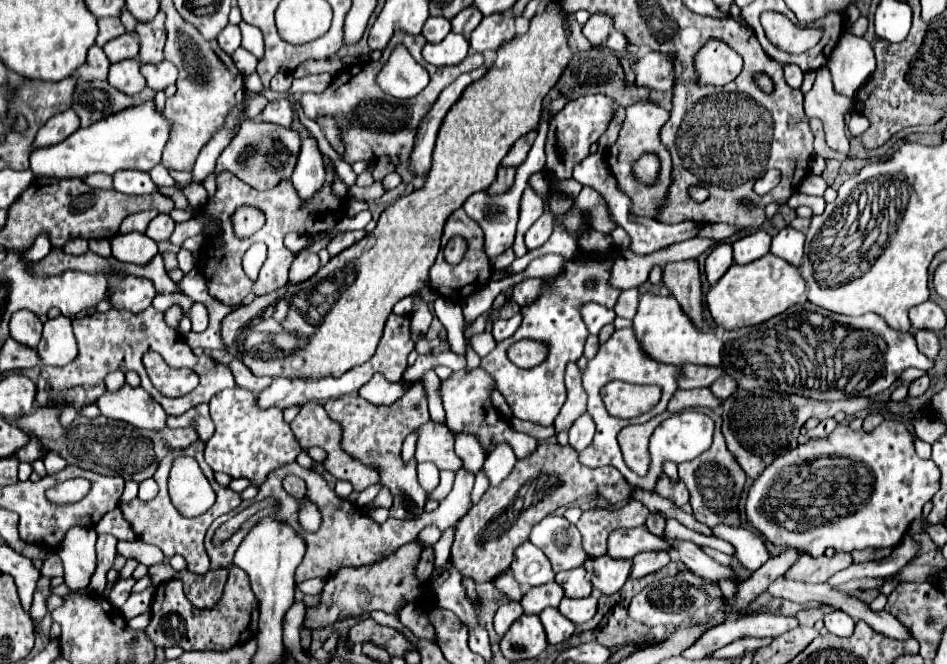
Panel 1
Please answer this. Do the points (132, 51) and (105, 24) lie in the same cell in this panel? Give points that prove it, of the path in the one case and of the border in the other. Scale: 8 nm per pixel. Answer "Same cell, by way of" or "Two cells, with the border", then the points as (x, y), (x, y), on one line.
Two cells, with the border (103, 47), (110, 40), (113, 40), (114, 38), (117, 38), (118, 36), (125, 34), (127, 31)

